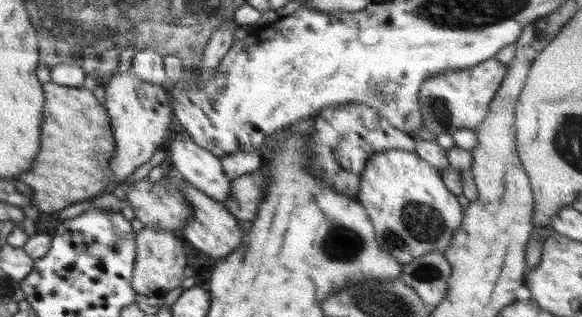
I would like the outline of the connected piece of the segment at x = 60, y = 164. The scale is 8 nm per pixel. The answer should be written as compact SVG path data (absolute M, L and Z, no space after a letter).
M52 81L42 84L42 90L45 101L42 107L40 151L32 162L32 168L20 173L16 179L30 186L34 208L39 208L40 213L52 214L74 203L100 195L103 188L111 183L113 176L109 170L109 161L114 157L116 140L108 112L104 105L96 100L92 91L84 87L62 86Z

